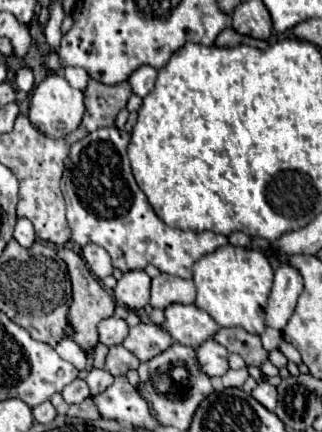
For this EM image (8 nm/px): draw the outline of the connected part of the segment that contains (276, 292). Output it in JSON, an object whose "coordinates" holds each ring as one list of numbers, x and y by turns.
{"coordinates":[[290,264,278,266,274,274,274,286,268,298,268,308,266,308,266,324,270,328,282,330,286,326,286,322,290,320,296,308,296,300,300,292,302,292,300,272]]}

